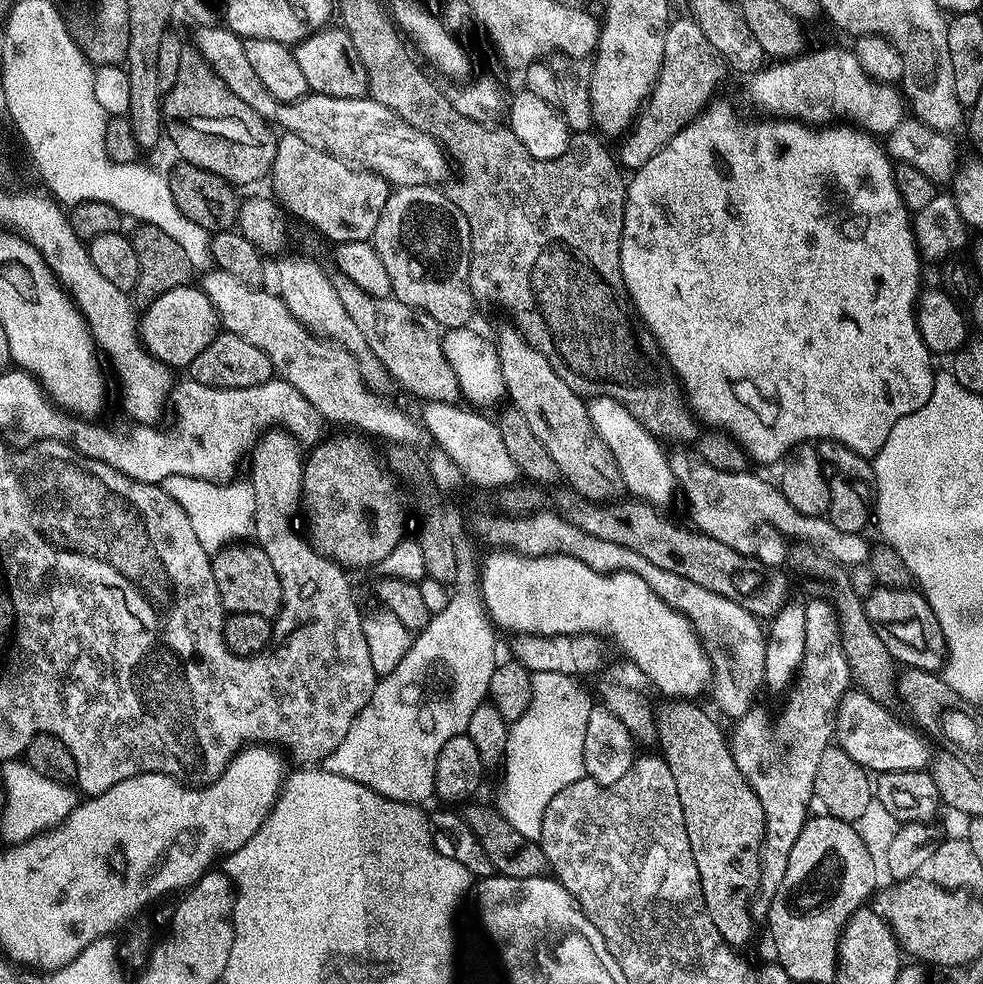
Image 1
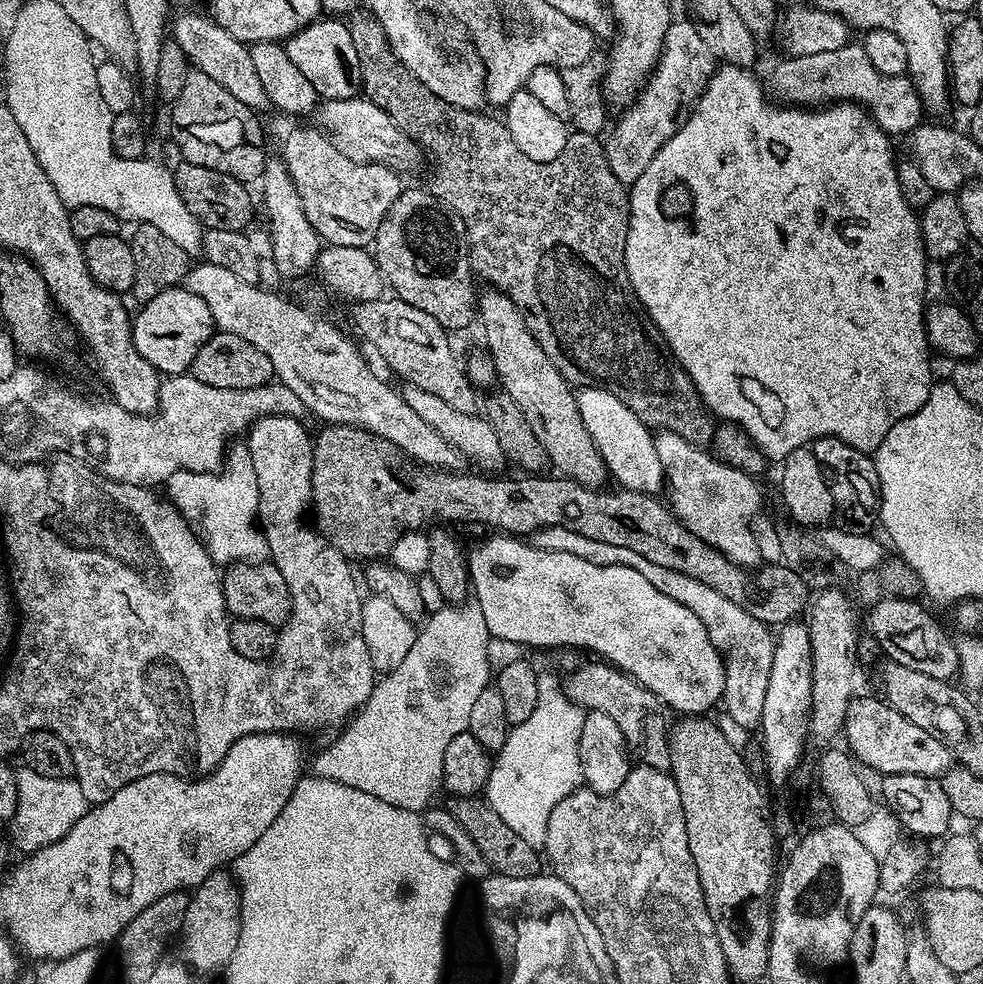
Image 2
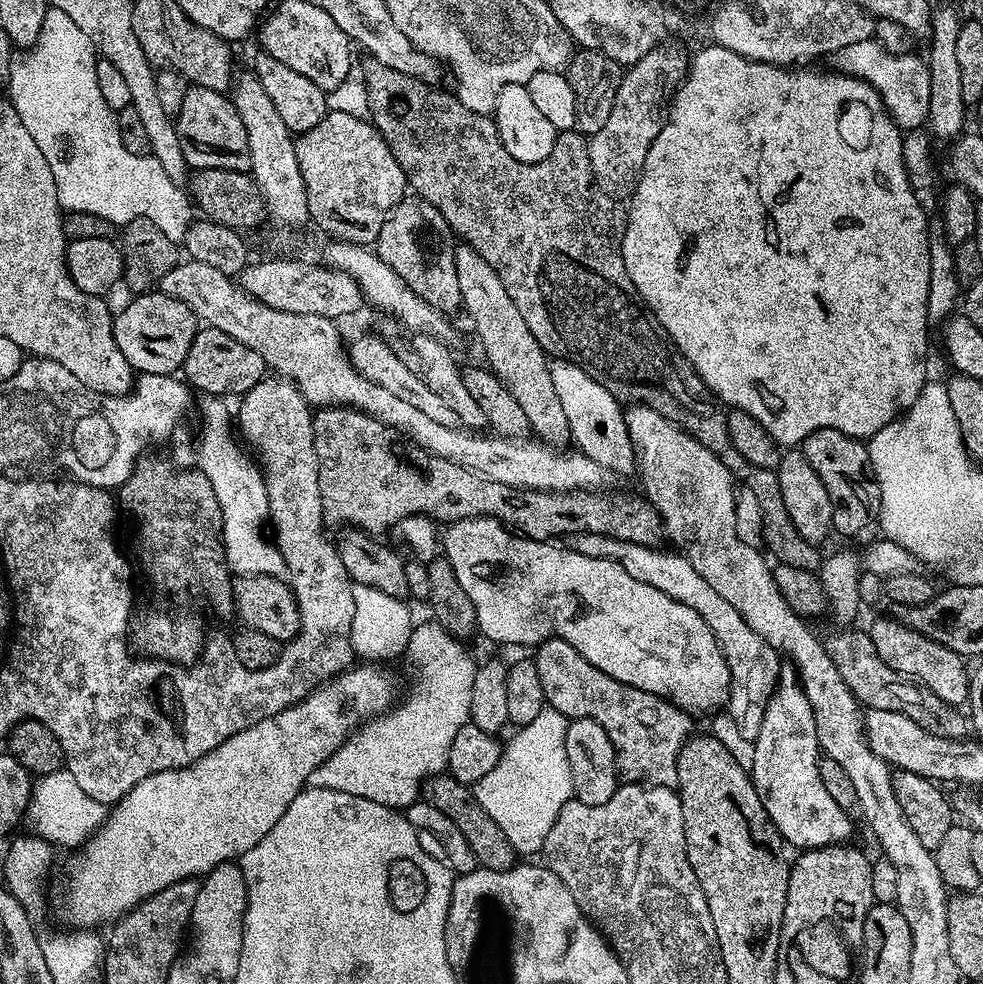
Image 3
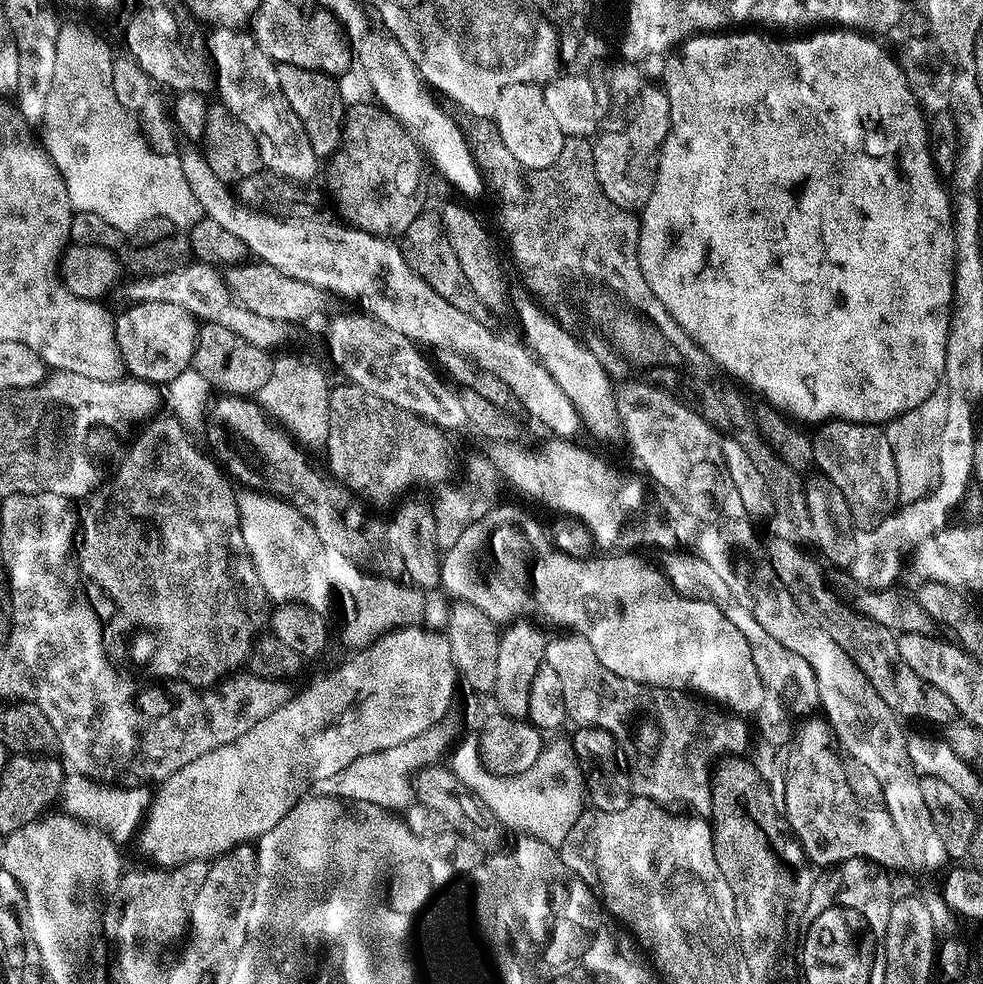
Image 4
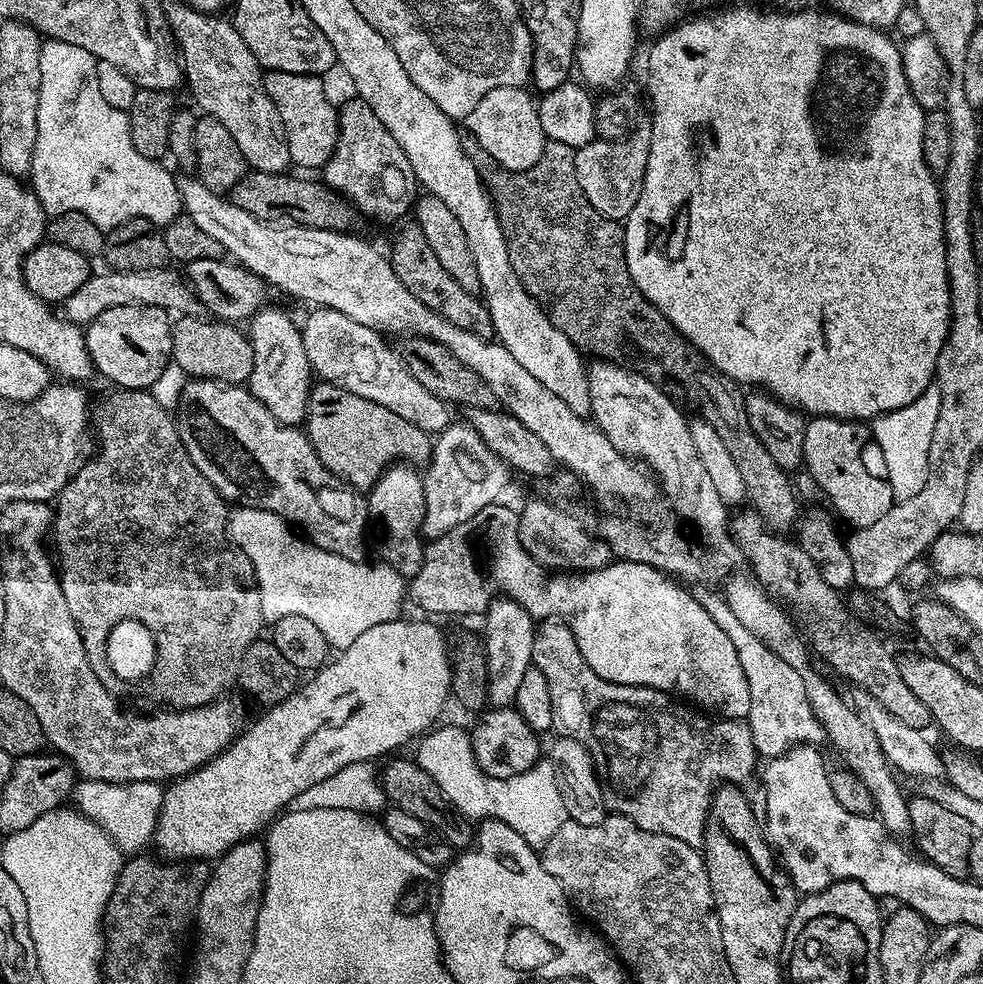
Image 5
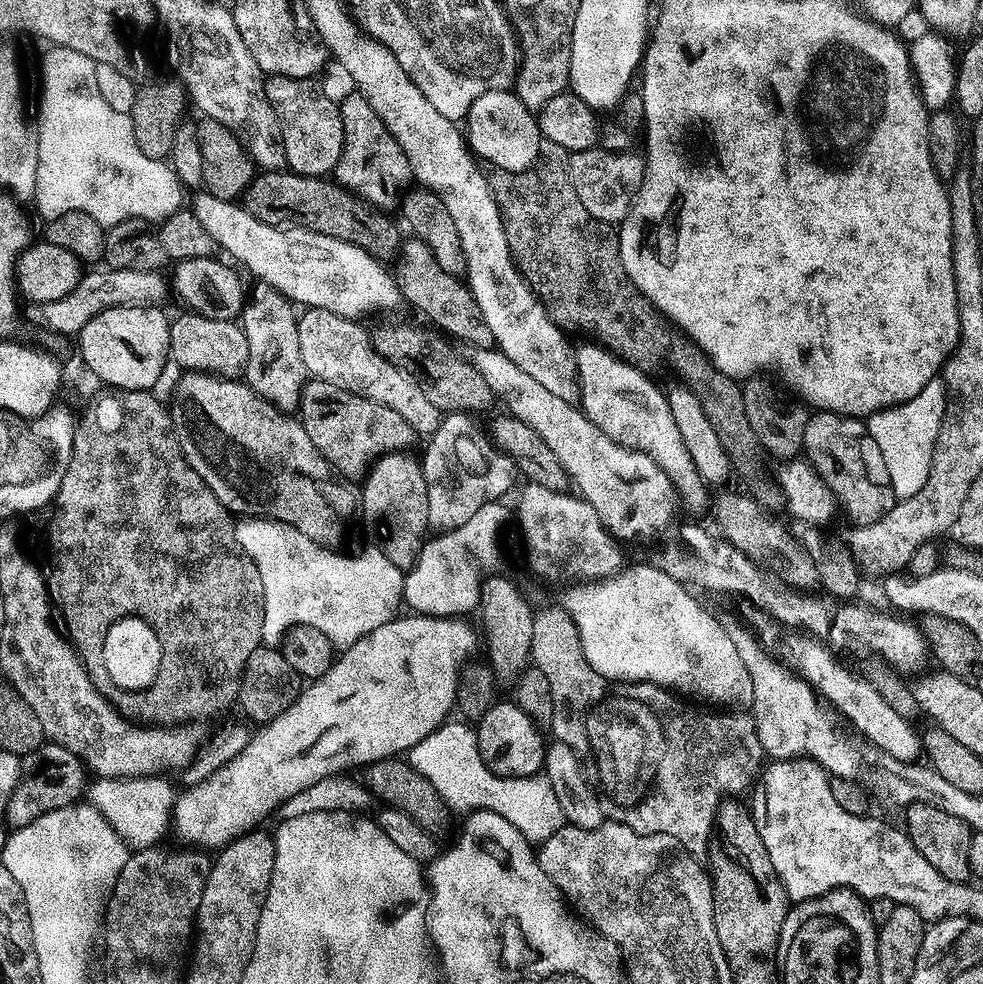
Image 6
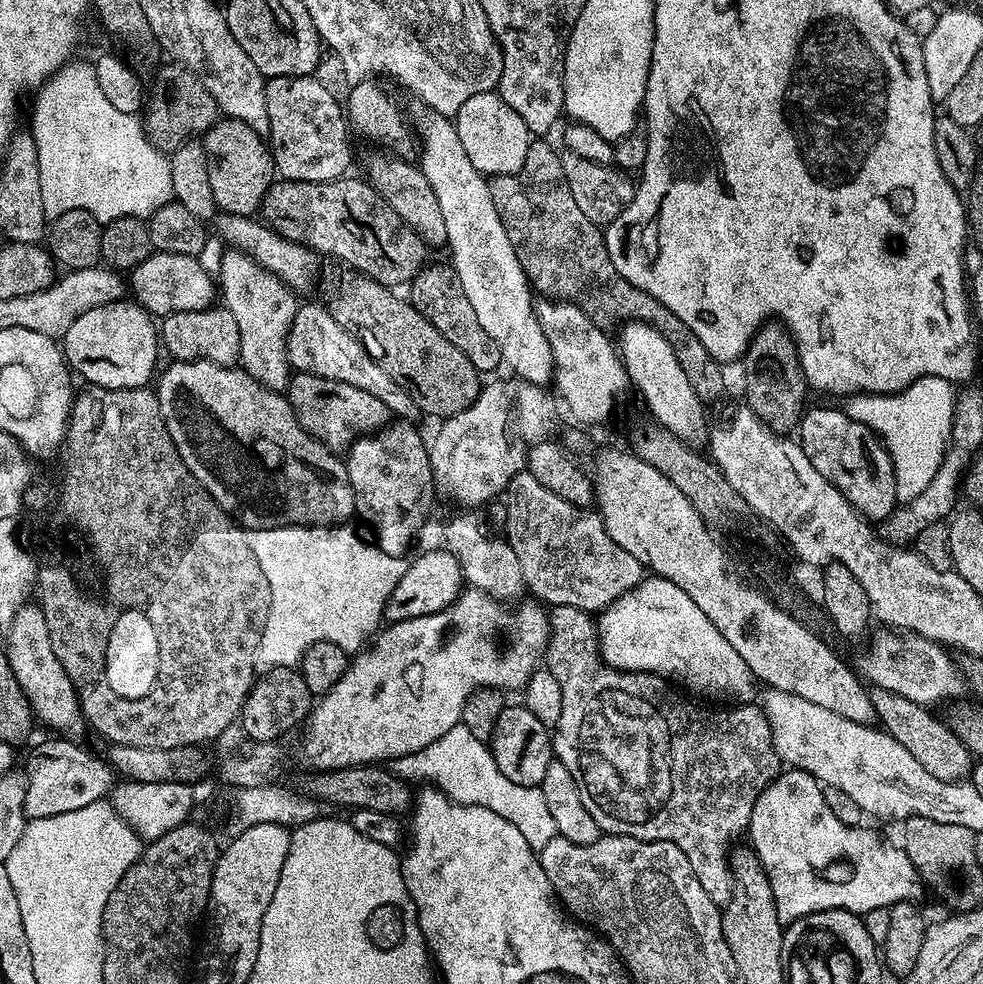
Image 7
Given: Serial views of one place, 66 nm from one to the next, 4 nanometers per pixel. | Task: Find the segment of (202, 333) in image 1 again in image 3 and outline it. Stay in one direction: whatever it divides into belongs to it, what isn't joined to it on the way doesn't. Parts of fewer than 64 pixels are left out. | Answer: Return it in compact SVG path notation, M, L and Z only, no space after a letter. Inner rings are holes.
M159 290L142 292L131 299L121 312L115 313L112 321L118 350L122 350L126 362L137 373L163 376L179 373L198 331L196 315L186 302L178 302L178 298L170 298Z

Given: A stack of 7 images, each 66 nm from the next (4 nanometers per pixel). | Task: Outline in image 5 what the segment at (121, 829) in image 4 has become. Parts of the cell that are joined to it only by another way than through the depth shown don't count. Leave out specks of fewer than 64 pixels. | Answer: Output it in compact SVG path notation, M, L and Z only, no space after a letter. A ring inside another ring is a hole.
M81 779L74 788L75 807L102 829L124 854L140 854L153 839L156 819L164 801L165 789L155 780L111 784L101 780Z

